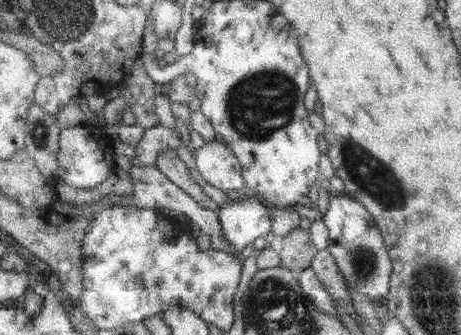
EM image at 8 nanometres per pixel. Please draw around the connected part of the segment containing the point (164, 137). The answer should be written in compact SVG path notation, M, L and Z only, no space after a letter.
M157 124L144 131L143 140L135 147L137 157L133 165L155 166L161 152L179 146L182 146L179 133L174 128Z

